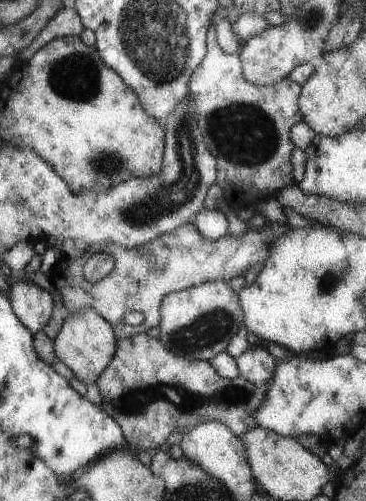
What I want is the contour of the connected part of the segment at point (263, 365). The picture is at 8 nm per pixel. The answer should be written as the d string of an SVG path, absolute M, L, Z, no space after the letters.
M260 344L248 347L237 359L239 376L261 389L275 371L275 360Z

